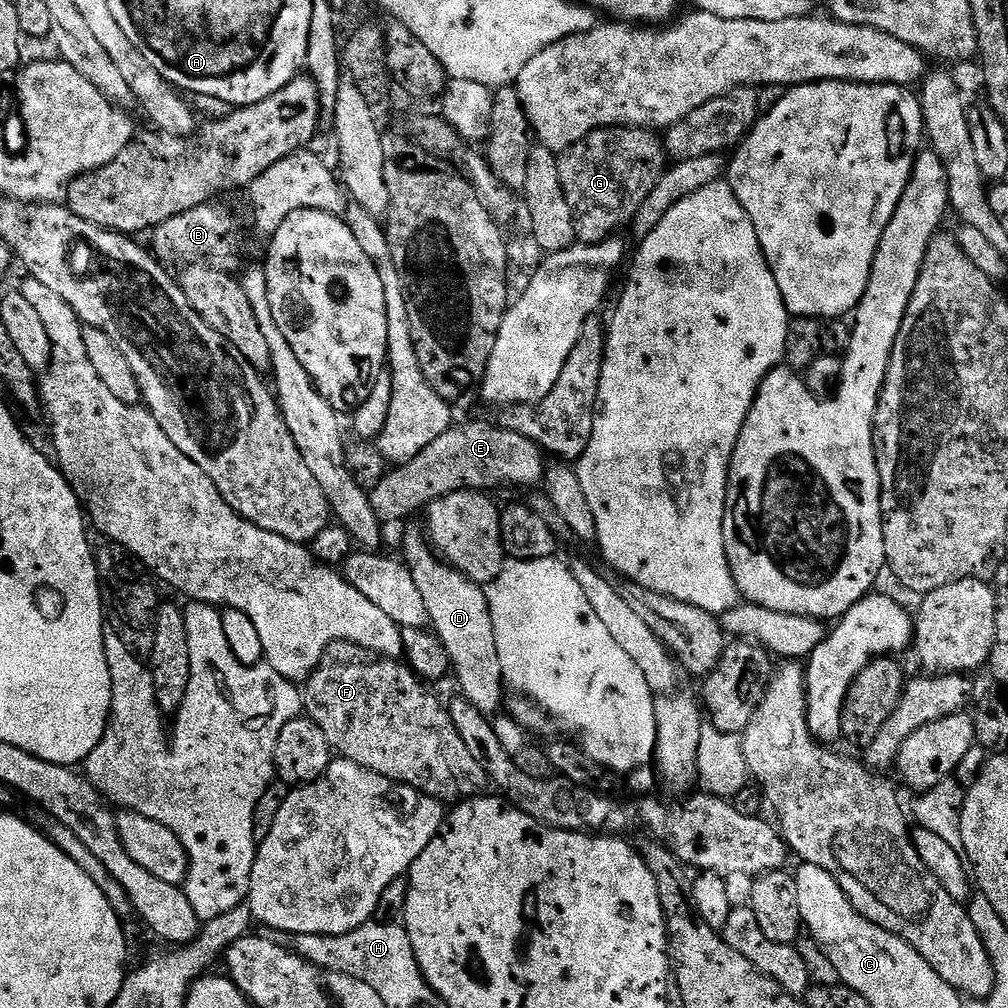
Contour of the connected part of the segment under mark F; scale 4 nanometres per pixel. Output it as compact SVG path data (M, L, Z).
M337 640L325 648L320 663L303 685L303 711L309 720L316 723L318 730L326 734L326 742L337 757L352 760L366 770L397 780L399 784L443 802L483 793L484 784L489 783L485 765L476 760L470 754L469 747L462 742L445 701L440 701L428 688L431 687L407 663L390 656L380 656L361 644Z

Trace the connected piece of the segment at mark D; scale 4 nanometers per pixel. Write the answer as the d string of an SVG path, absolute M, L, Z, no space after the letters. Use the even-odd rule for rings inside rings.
M416 532L407 534L404 540L404 562L411 570L411 578L417 589L421 591L432 630L443 642L450 658L461 695L485 716L493 715L501 709L504 679L501 663L498 662L487 591L463 572L444 563L435 554L429 541L421 536Z

